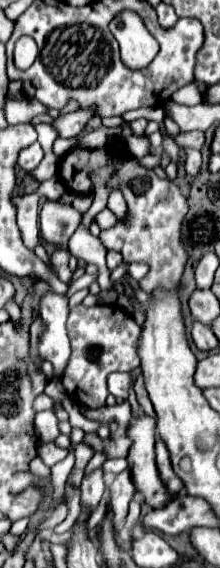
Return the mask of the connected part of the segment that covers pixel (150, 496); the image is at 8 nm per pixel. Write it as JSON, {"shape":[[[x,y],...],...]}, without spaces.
{"shape":[[[139,412],[127,428],[127,438],[133,442],[127,454],[127,462],[137,490],[143,492],[145,502],[149,506],[165,506],[175,496],[167,494],[155,466],[155,418],[147,416],[145,412]]]}

